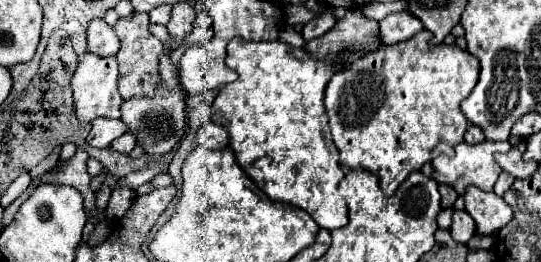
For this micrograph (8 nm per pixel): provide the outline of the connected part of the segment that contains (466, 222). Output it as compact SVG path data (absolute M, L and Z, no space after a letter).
M461 210L461 212L453 212L453 224L451 224L451 234L453 234L453 238L457 240L457 242L461 242L461 244L467 244L469 242L469 238L475 234L475 230L477 230L477 226L475 226L475 222L473 222L473 218L465 212L465 210Z

